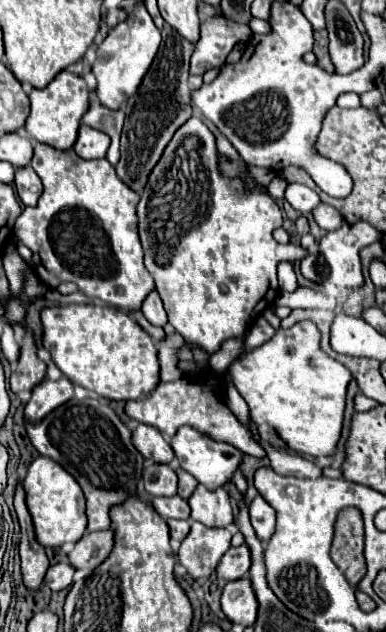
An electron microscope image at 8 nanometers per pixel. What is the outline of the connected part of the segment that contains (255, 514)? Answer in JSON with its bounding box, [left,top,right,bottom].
[248,494,276,540]

